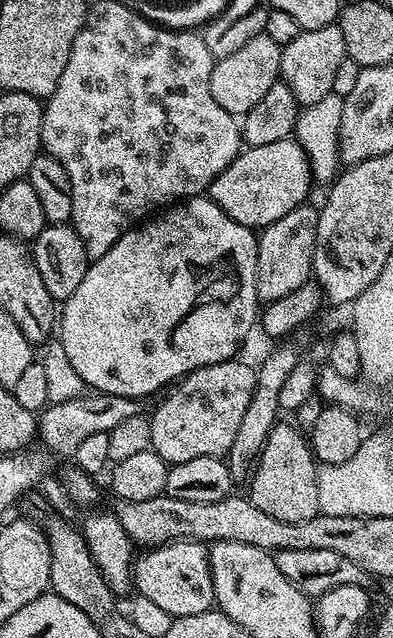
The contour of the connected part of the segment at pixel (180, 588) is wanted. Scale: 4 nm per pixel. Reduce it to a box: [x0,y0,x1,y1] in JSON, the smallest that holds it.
[133,539,216,617]

